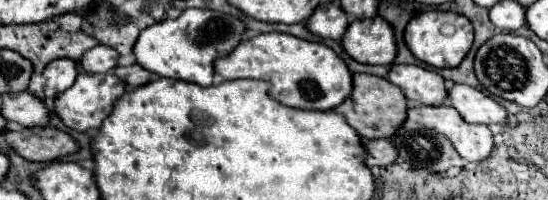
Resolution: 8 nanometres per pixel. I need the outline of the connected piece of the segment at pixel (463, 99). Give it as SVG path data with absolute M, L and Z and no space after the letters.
M453 85L449 91L449 99L451 105L469 123L487 123L493 134L498 134L505 128L507 111L491 95L469 85Z

